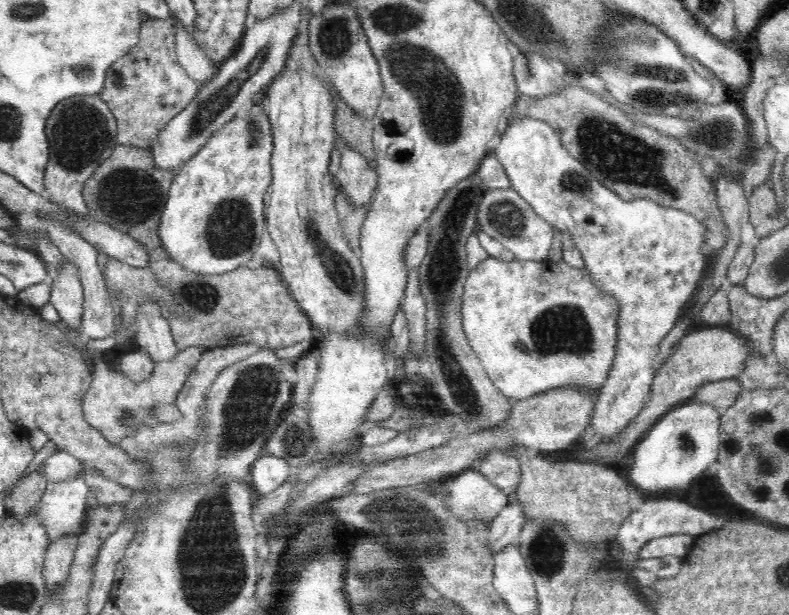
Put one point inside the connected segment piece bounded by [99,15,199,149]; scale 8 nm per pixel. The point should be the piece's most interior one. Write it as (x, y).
(144, 90)

